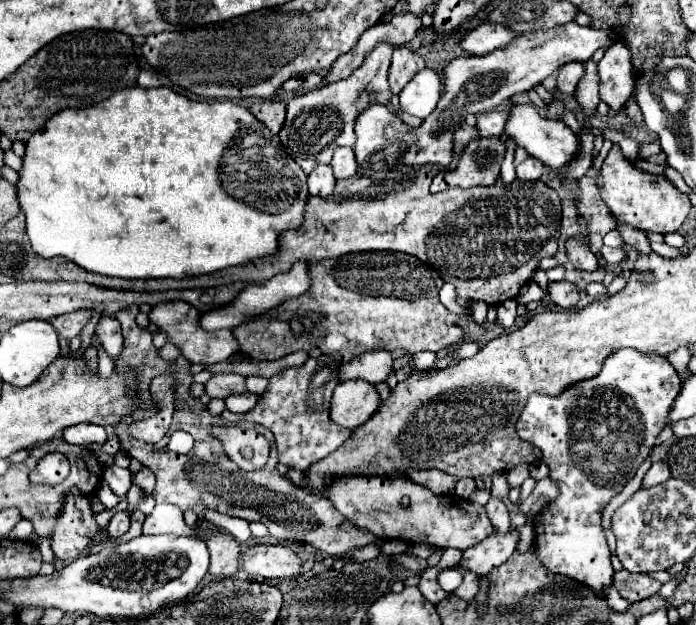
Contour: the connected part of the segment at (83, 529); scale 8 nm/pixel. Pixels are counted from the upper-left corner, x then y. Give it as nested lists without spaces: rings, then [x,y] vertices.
[[[68,489],[64,493],[64,503],[56,527],[52,533],[52,551],[60,561],[76,559],[88,549],[90,539],[98,533],[94,523],[94,511],[90,509],[90,499],[78,489]]]

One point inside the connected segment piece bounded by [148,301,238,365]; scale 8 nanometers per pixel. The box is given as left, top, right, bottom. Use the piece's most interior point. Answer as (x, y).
(179, 320)

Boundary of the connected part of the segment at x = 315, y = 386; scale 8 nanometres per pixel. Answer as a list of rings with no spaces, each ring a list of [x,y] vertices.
[[[324,355],[316,359],[308,357],[304,365],[288,367],[284,373],[274,375],[268,383],[268,389],[260,395],[260,401],[252,411],[248,413],[224,411],[222,419],[230,423],[252,421],[264,425],[276,437],[280,463],[304,471],[308,465],[336,451],[352,433],[350,429],[344,429],[330,419],[330,399],[334,387],[340,383],[340,367],[342,361],[332,361],[332,357]]]

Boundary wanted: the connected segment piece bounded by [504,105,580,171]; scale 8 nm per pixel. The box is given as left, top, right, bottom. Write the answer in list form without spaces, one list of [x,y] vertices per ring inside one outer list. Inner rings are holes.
[[[514,105],[510,109],[510,119],[506,123],[504,133],[516,141],[518,147],[524,147],[530,155],[538,157],[544,165],[552,167],[554,171],[562,171],[562,165],[568,165],[580,157],[580,141],[578,135],[572,133],[562,121],[544,119],[538,111],[530,105]]]

